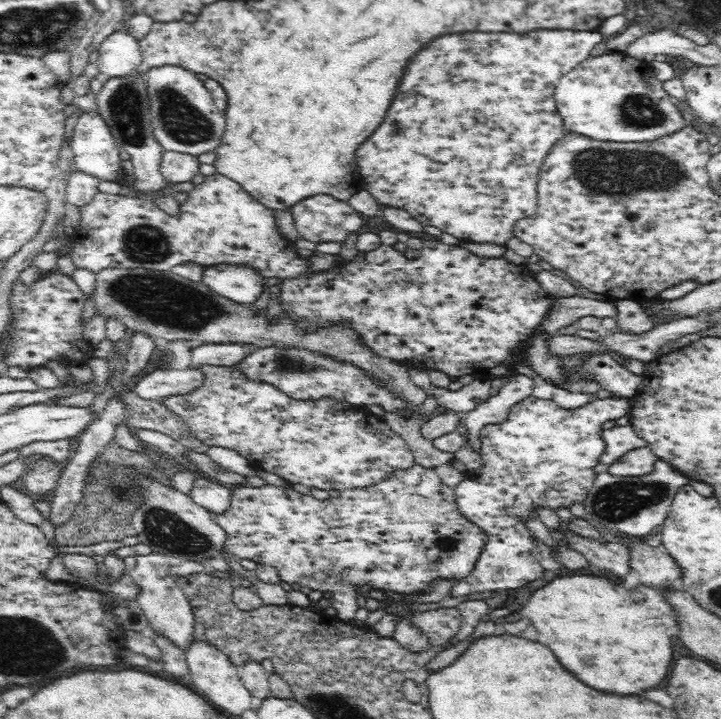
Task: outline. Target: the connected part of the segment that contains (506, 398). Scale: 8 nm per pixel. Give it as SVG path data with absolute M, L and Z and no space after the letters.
M525 375L509 376L509 383L504 385L496 396L492 396L486 402L480 402L478 408L464 414L465 428L471 441L471 447L478 452L482 450L480 432L484 426L494 423L506 422L510 410L522 402L524 398L530 398L534 394L534 381Z

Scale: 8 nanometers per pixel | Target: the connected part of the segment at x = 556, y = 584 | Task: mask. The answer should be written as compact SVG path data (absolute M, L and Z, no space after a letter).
M562 574L556 576L550 584L538 588L527 604L522 606L522 616L531 620L534 628L540 632L540 642L550 646L560 662L572 670L582 682L596 690L616 692L616 694L640 694L646 688L654 688L664 680L672 664L672 648L668 628L677 624L674 608L660 596L658 589L652 592L652 602L636 604L622 579L590 574Z

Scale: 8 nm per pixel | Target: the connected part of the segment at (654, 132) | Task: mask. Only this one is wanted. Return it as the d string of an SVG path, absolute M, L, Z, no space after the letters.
M625 53L588 58L556 88L558 110L570 132L608 142L654 142L687 128L675 96L663 90L648 61Z

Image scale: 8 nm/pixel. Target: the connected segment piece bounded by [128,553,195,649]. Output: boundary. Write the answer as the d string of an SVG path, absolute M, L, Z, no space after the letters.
M156 553L137 555L137 564L128 574L134 584L138 586L139 591L135 600L144 610L144 615L150 621L153 630L170 637L170 641L174 641L178 646L186 649L194 640L195 616L184 591L176 584L176 575L168 575L169 566L165 564L163 556L164 554Z

